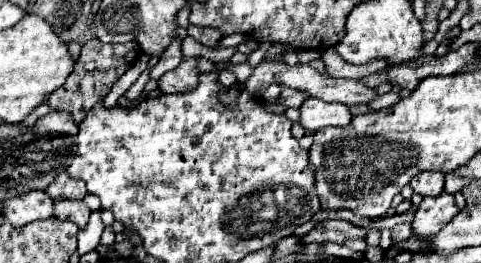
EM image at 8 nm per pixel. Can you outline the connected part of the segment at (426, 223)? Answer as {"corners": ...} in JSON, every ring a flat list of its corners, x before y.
{"corners":[[442,193,440,197,424,197,412,221,412,235,428,241,442,229,442,225,448,225,458,211,460,209,454,203,454,195,450,193]]}

